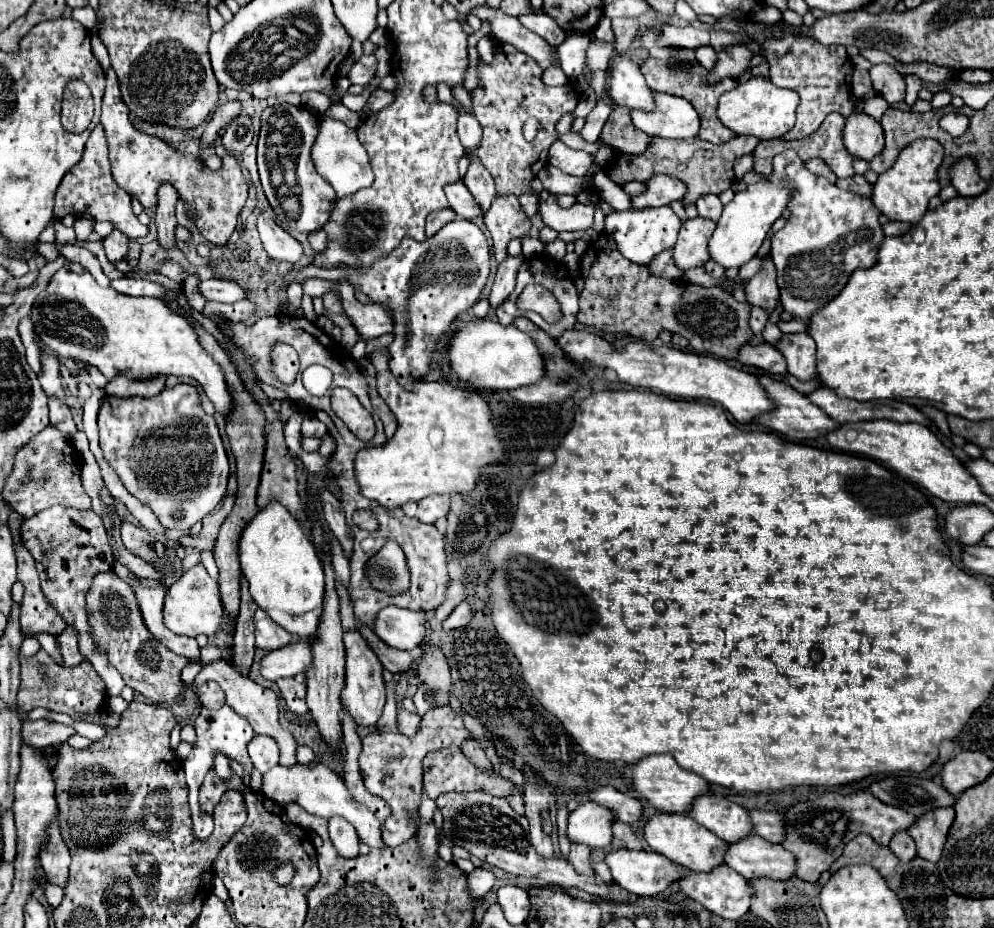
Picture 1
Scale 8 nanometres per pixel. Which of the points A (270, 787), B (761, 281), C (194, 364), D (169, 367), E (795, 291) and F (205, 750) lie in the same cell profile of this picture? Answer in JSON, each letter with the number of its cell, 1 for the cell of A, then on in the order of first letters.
{"A":1,"B":2,"C":3,"D":3,"E":4,"F":5}

